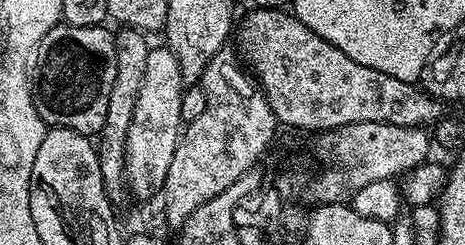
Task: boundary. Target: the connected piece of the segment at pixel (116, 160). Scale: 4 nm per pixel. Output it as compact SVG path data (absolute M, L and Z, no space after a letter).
M121 27L113 35L115 49L115 85L111 85L111 101L107 101L107 121L103 121L103 129L99 132L96 144L99 165L103 173L103 185L109 198L120 201L126 198L125 181L125 146L127 145L127 129L131 129L131 117L135 113L135 97L139 97L139 85L143 85L143 73L147 73L147 57L151 50L146 36L131 27Z

